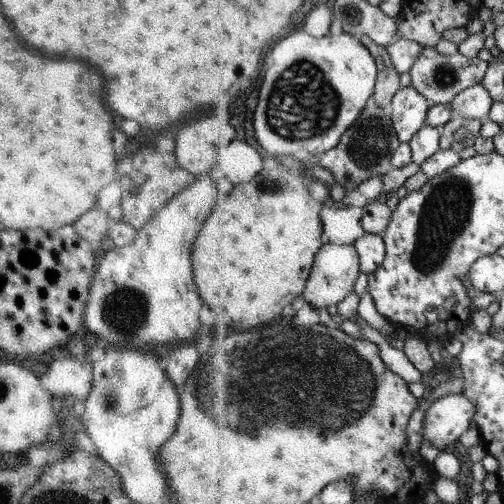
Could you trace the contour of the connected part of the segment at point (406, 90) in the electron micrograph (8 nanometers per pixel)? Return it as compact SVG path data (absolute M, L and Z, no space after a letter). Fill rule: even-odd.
M413 84L404 87L394 97L392 104L395 127L399 132L401 142L410 143L427 123L430 102Z

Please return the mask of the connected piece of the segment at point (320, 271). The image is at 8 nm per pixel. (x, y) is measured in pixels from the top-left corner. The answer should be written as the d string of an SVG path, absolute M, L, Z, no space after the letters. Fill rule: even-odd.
M326 243L317 256L304 298L317 310L338 306L357 290L357 282L362 272L361 256L356 245Z

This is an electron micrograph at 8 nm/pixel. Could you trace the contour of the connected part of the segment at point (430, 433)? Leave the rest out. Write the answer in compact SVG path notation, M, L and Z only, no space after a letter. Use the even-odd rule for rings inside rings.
M464 393L449 394L436 400L427 411L424 420L424 440L428 440L440 452L458 446L460 436L474 421L475 402Z

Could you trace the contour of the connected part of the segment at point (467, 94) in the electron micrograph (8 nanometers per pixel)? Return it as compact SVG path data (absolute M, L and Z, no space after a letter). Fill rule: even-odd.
M478 83L464 89L464 92L456 97L453 105L456 115L462 115L467 119L484 121L488 118L493 101L484 85Z

